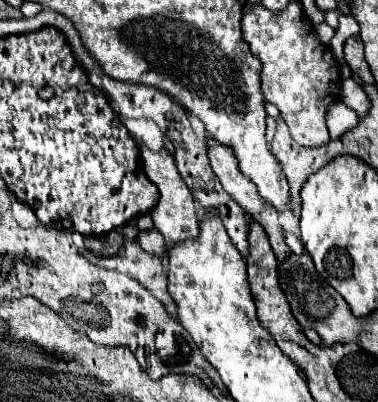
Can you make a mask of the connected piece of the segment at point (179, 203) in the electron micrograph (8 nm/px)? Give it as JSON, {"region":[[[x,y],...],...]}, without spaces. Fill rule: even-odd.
{"region":[[[140,144],[140,154],[142,154],[142,160],[144,160],[146,176],[150,178],[150,182],[156,184],[156,188],[160,192],[160,200],[154,206],[154,210],[150,212],[152,220],[156,224],[156,230],[160,234],[164,234],[166,240],[172,242],[172,244],[182,242],[182,240],[188,240],[188,238],[196,238],[198,232],[200,232],[200,222],[198,222],[194,198],[192,198],[188,186],[184,184],[182,176],[176,170],[176,164],[174,164],[172,154],[168,154],[168,150],[164,150],[164,148],[160,152],[152,152],[144,144]]]}

